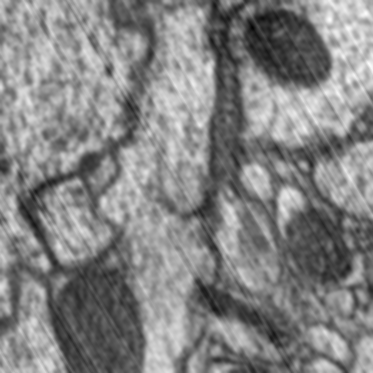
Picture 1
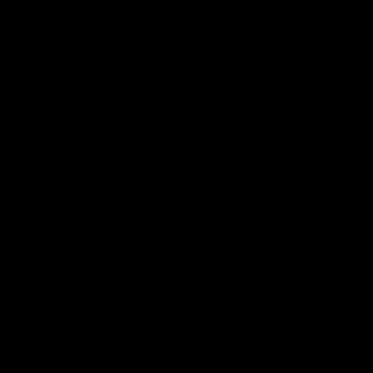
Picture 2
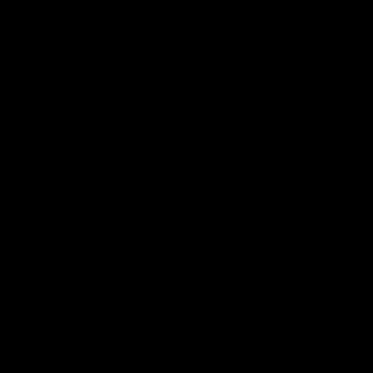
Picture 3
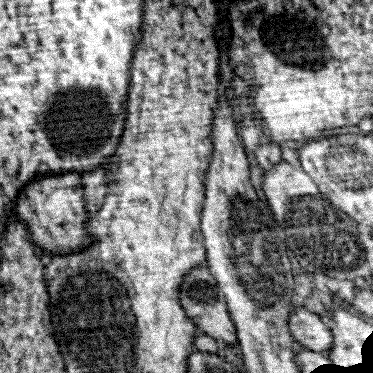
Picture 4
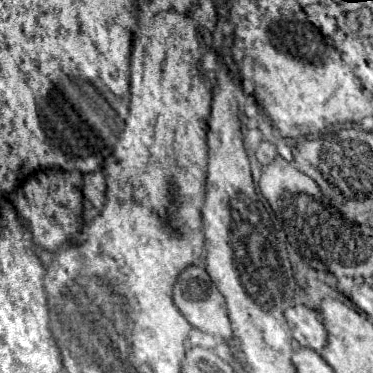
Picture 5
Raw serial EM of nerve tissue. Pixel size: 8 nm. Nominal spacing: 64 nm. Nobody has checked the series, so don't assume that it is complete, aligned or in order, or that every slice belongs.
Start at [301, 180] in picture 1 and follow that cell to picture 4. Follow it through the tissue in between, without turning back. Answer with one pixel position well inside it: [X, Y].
[269, 155]

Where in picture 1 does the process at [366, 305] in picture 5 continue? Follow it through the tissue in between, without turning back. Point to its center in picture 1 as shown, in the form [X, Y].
[372, 319]

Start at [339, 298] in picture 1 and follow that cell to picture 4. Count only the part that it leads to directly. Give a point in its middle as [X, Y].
[341, 289]

